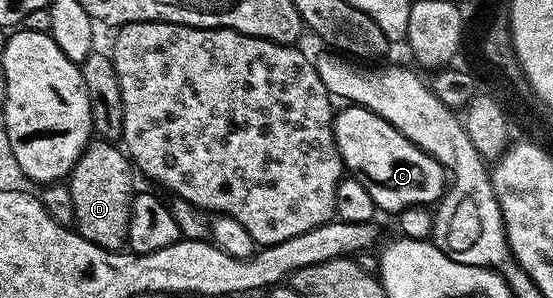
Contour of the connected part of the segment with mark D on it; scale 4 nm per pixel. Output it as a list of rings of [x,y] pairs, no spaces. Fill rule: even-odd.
[[[101,138],[91,139],[82,157],[70,171],[68,185],[75,210],[73,227],[88,242],[109,252],[120,252],[130,239],[130,215],[136,195],[135,169],[129,156],[117,143]]]

